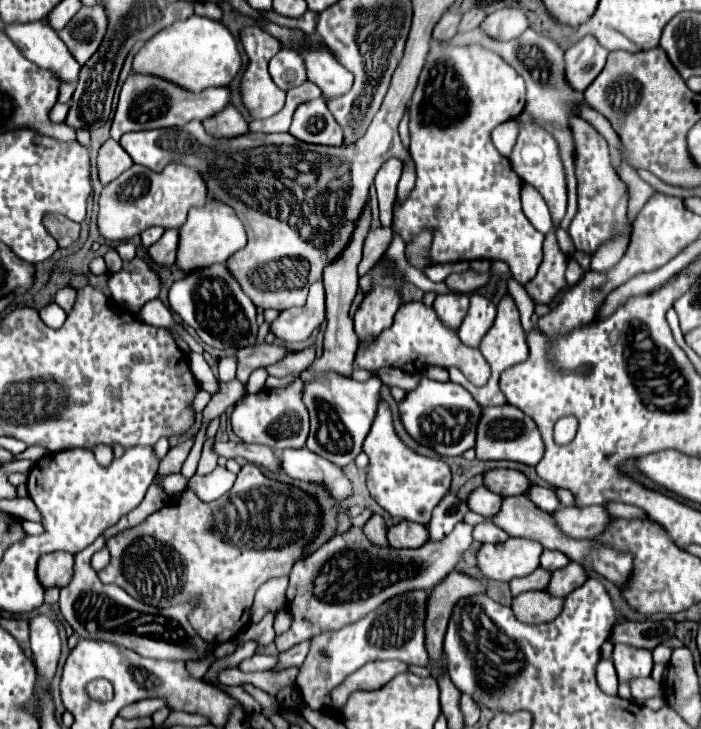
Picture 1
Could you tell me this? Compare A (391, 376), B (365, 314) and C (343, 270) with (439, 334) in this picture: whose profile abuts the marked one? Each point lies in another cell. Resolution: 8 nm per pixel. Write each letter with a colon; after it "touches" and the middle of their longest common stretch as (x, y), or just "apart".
A: touches (400, 369)
B: touches (384, 330)
C: touches (355, 355)

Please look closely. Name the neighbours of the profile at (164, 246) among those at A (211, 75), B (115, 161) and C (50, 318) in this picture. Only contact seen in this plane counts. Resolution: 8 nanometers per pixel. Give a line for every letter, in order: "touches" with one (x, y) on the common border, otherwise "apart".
A: apart
B: apart
C: apart

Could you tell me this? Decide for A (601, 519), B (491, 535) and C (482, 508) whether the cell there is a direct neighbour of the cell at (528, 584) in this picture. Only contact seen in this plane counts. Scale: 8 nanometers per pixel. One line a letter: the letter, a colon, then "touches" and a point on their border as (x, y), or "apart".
A: apart
B: apart
C: apart

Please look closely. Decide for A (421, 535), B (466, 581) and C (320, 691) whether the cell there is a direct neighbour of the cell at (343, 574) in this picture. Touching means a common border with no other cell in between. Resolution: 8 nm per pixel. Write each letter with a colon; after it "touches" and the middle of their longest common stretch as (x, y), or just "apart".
A: touches (407, 548)
B: touches (442, 582)
C: touches (371, 611)

